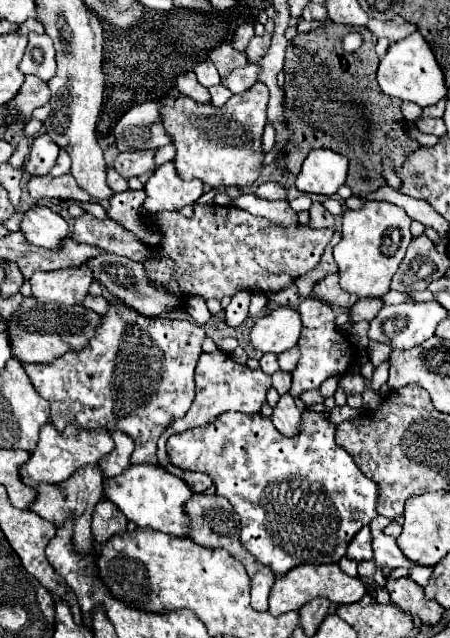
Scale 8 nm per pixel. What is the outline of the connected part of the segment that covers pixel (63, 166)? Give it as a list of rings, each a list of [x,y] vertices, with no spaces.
[[[63,149],[60,150],[58,155],[58,161],[56,161],[56,165],[52,167],[52,171],[50,171],[50,176],[59,177],[70,171],[71,168],[71,159],[66,151]]]

